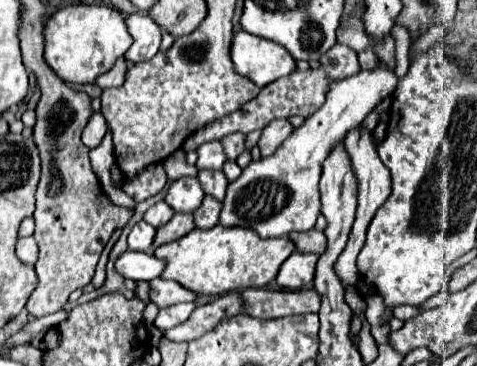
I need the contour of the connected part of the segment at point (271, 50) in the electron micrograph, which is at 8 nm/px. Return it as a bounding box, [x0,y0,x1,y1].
[231,31,295,87]

